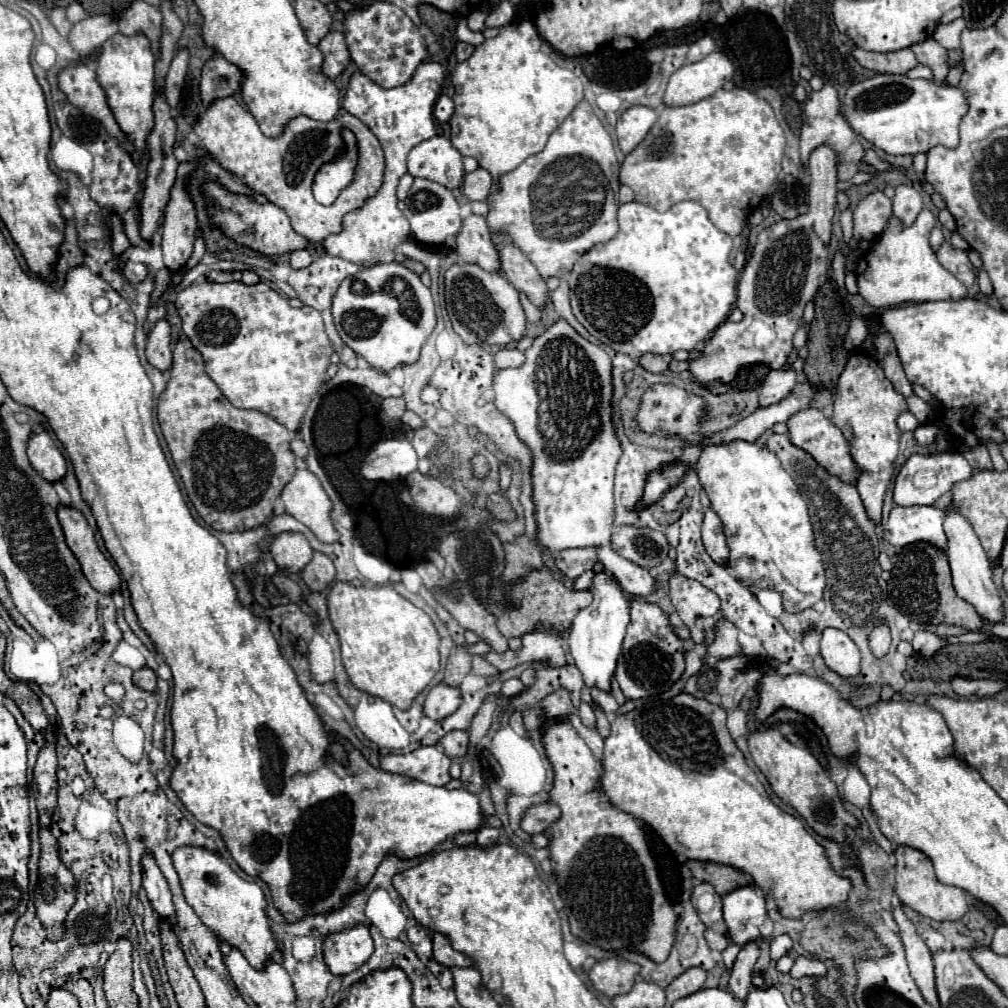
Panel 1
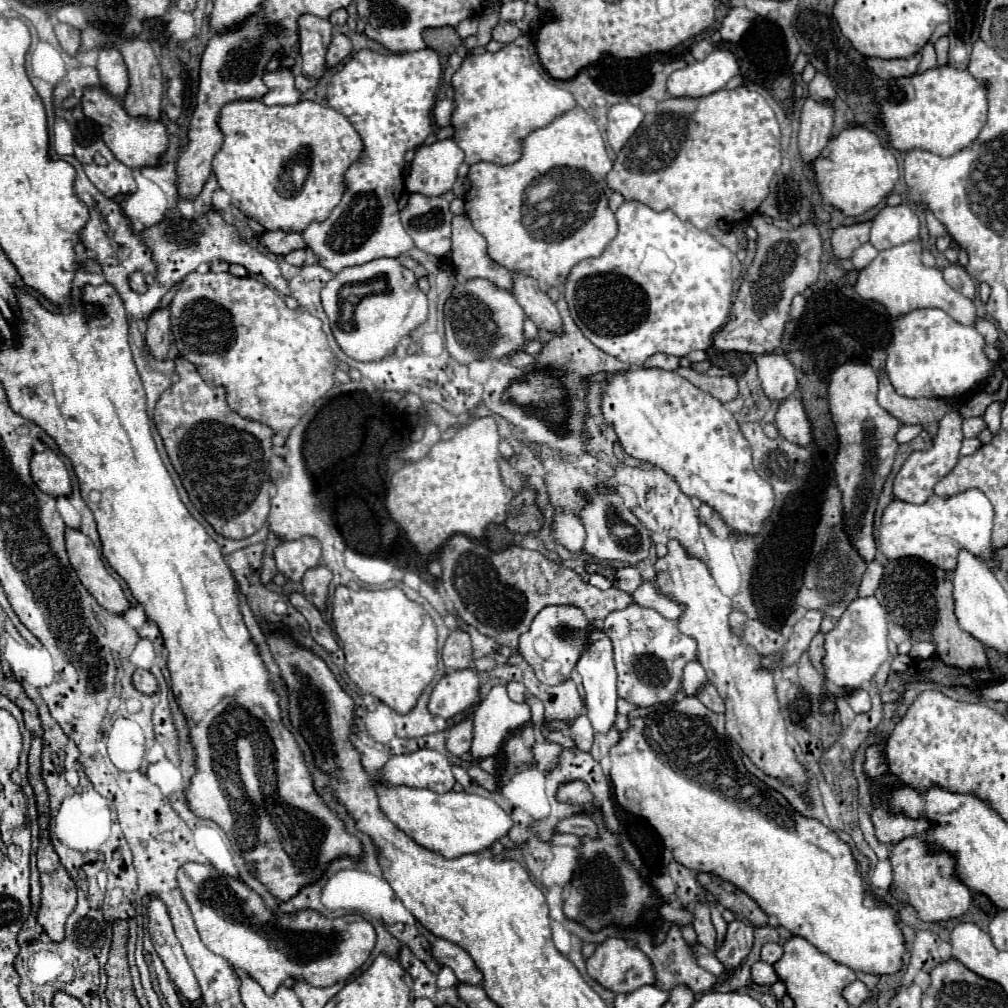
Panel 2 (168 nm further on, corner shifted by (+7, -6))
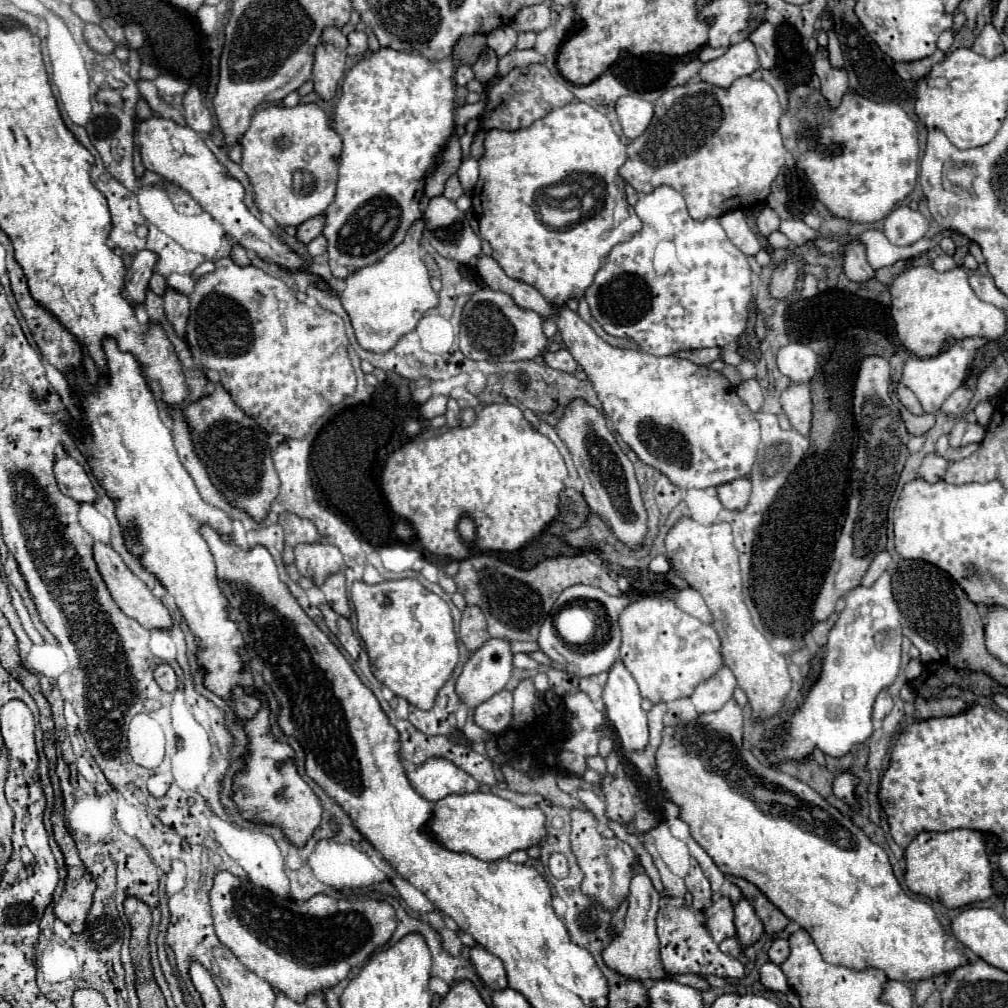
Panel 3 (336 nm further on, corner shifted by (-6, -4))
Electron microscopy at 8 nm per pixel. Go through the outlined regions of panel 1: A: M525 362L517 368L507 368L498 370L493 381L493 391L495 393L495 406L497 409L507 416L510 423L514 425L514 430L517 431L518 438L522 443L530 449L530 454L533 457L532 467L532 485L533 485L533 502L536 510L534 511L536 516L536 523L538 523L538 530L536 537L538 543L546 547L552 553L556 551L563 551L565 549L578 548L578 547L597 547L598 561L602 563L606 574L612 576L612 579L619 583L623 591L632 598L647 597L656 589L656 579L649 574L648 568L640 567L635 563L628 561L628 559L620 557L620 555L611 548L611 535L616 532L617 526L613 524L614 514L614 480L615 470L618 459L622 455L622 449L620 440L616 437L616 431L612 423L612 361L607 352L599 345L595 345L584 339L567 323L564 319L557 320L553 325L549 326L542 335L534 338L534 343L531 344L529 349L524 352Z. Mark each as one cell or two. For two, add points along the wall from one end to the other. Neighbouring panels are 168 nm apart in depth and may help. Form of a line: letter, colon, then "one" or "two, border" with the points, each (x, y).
A: one

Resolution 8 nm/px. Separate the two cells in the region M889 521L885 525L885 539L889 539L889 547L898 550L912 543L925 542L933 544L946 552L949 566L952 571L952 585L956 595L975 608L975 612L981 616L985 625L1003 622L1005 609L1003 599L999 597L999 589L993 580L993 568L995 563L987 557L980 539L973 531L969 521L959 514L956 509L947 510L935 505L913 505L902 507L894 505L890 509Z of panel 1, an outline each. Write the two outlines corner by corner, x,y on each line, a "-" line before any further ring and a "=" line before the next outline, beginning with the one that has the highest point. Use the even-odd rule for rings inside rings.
894,505
890,510
889,521
885,525
889,547
898,550
912,543
925,542
946,552
948,539
943,526
946,510
935,505
=
950,507
946,510
943,526
948,539
946,555
952,571
952,585
956,595
975,608
975,612
981,616
985,625
1003,622
1003,617
1005,617
1004,603
1003,599
999,597
999,589
993,580
995,563
985,554
973,527
963,515

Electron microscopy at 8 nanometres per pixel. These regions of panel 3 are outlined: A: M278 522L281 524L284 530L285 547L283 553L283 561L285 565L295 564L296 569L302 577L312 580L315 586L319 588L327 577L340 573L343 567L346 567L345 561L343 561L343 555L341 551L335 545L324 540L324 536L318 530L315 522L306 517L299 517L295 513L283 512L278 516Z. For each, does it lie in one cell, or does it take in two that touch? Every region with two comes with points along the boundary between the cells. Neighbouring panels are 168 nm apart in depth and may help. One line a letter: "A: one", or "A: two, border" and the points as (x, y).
A: two, border (324, 541), (299, 543), (293, 550), (294, 562)

